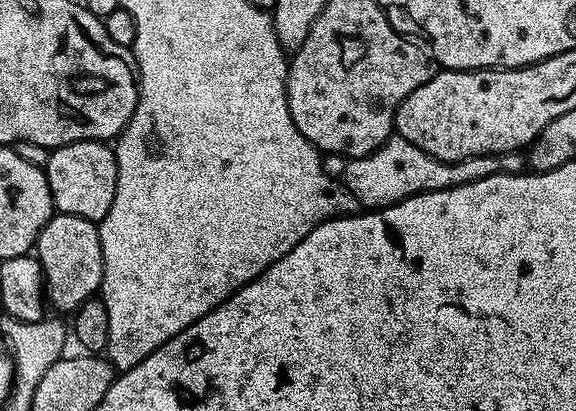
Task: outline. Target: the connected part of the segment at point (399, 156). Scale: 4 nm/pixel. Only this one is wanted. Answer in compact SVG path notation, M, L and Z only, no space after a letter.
M392 136L385 144L378 146L372 154L350 159L346 165L343 174L341 173L341 181L347 187L348 194L353 195L360 207L372 211L383 210L386 206L392 206L401 200L425 192L453 188L466 182L476 182L485 176L524 173L525 158L522 153L516 152L490 154L460 162L442 162L429 156L421 148L417 148L417 144L409 144L409 140Z

